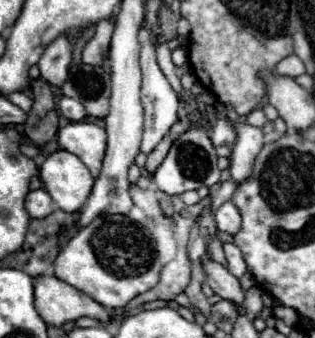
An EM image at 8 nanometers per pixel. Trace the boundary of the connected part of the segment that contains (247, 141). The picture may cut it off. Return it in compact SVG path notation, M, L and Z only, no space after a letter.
M227 108L227 116L229 120L233 120L235 128L237 128L237 140L233 146L233 154L231 154L231 180L233 182L243 182L245 178L249 178L251 170L253 170L253 162L263 146L263 130L257 126L251 126L247 122L241 122L239 116Z

